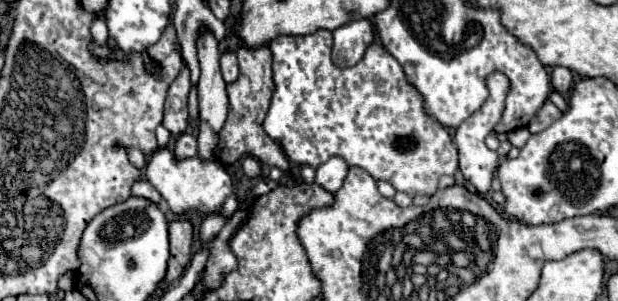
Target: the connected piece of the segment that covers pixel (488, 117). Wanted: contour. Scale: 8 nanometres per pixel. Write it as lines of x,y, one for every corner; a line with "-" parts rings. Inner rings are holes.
493,73
489,79
487,79
487,85
489,85
489,99
485,101
485,105
473,113
469,119
465,119
459,127
457,127
457,133
455,133
455,145
459,149
459,169
463,173
463,177
475,187
477,193
485,195
489,189
491,189
491,179
493,179
493,173
497,169
497,151
491,151
487,145
485,145
485,137
493,131
493,127
497,125
499,117
501,117
501,111
503,111
503,103
505,103
505,95
507,95
507,89
509,89
509,81
505,75
501,73

